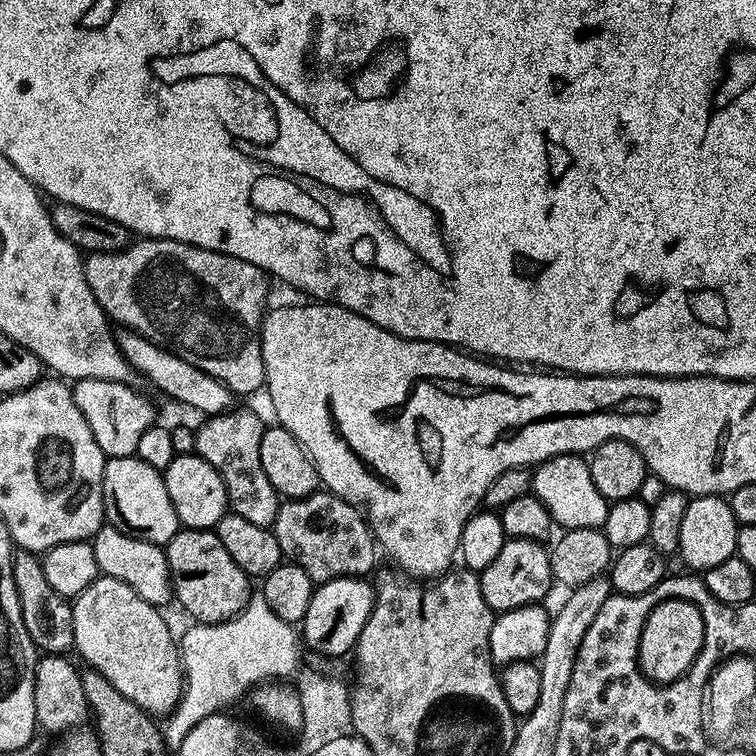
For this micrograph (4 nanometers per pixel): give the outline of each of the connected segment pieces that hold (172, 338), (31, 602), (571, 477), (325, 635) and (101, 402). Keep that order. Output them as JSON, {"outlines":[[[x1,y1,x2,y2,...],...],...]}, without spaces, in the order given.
{"outlines":[[[140,238,128,245,120,252,93,252,84,260,84,277,94,294,94,298,102,306,105,316,109,321,123,326,129,332,136,332,140,336,145,336,147,340,153,340,155,344,161,344,167,352,173,352,178,358,190,362,198,370,206,370,218,382,222,382,237,397,248,396,251,392,256,392,265,387,264,383,264,363,262,362,262,346,260,345,260,326,264,322,266,307,264,303,268,300,268,280,264,269,257,264,246,262,242,258,227,256,214,250,199,248,193,244,183,244,177,240,153,240,151,238]],[[17,551,12,558,14,590,18,590,18,606,22,610,22,622,26,622,26,634,34,646,44,654,68,654,74,648,73,601,58,594,46,579,43,559,35,552]],[[583,455,555,456,543,464,535,465,531,491,544,504,561,529,603,529,609,501,605,500,602,494,598,494,598,486,594,486,594,478,590,478,588,462]],[[343,576,342,578,332,579,328,583,317,585,313,589,309,609,300,626,301,635,307,647,309,645,314,651,322,652,326,656,342,656,355,649,357,638,360,637,362,627,365,626,375,604,376,590,368,582,363,577]],[[77,380,72,388,74,402,78,410,82,410,82,418,90,422,90,430,94,433,94,442,102,446,105,457,114,456,135,456,138,450,138,442,142,439,142,434,146,434,148,428,153,427,156,412,152,409,152,404,144,396,139,396,136,388,128,388,116,380]]]}

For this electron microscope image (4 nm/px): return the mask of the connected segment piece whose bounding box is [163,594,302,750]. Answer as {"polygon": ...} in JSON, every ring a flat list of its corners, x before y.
{"polygon":[[254,594,244,608,234,619,226,623,218,624,194,624,187,627,183,637,180,639,181,668,184,669,184,692,180,701,165,721,163,736,169,749,178,750,190,732,204,717,217,715,226,708,238,701,260,685,284,680,290,674,297,673,297,666,300,662,300,648,302,642,297,629,278,618,266,602,262,594]]}

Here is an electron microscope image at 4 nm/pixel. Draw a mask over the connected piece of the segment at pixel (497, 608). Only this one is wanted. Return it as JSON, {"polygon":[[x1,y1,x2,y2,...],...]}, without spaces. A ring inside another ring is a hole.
{"polygon":[[505,539,502,551,479,573,480,585,482,586,482,598,492,607,493,613,509,612,515,608,521,608,527,604,541,603,551,588,554,588,552,571,550,570,549,549,539,540]]}

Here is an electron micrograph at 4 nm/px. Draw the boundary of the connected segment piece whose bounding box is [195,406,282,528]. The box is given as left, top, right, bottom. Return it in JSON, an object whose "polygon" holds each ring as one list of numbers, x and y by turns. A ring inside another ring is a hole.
{"polygon":[[233,407,226,412,219,412,217,416,207,417,201,428,195,429,196,451,195,455,201,456,222,478,228,491,228,506,231,511,242,514,254,526,271,528,276,520,282,498,270,486,270,478,266,478,266,470,262,470,262,434,265,421,260,421,256,412,248,408]]}

